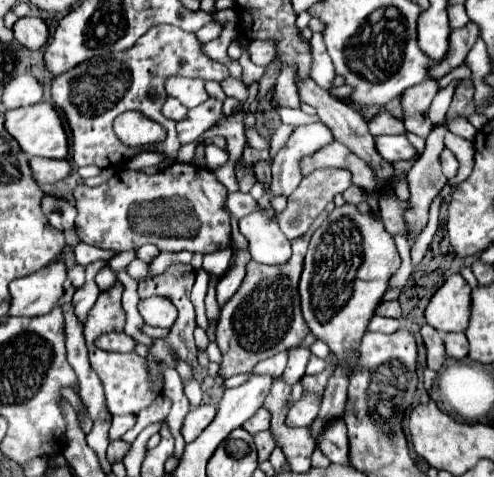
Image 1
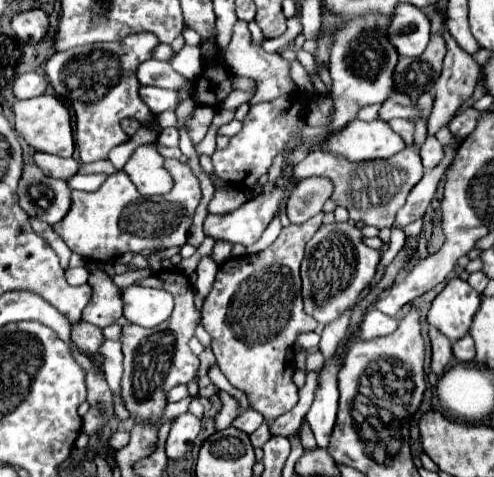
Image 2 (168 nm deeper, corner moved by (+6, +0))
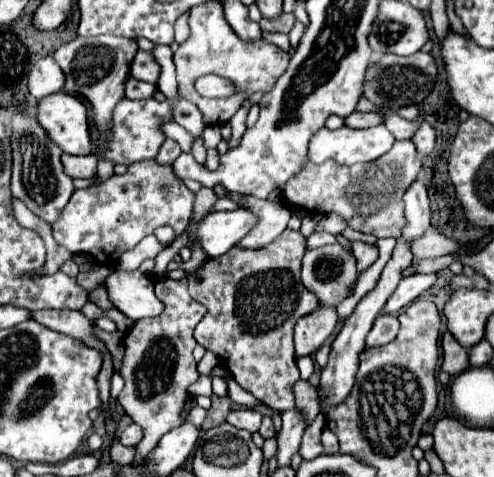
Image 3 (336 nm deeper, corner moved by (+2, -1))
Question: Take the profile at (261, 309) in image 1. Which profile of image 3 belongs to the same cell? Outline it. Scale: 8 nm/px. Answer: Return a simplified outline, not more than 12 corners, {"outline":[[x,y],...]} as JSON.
{"outline":[[306,237],[232,247],[188,277],[196,341],[294,409]]}

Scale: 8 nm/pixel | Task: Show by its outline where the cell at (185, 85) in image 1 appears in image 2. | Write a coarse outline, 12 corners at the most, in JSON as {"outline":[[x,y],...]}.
{"outline":[[142,62],[136,78],[144,86],[176,90],[188,84],[168,62]]}

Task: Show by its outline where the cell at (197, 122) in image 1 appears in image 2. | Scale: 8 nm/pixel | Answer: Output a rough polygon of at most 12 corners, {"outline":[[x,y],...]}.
{"outline":[[164,128],[156,142],[160,146],[178,146],[178,130]]}

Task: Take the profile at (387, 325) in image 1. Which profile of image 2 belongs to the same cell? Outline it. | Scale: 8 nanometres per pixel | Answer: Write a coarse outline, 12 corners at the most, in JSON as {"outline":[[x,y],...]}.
{"outline":[[376,308],[364,316],[360,340],[388,336],[396,330],[396,318]]}

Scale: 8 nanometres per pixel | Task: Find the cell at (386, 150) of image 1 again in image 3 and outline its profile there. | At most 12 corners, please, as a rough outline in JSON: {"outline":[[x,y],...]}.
{"outline":[[322,127],[308,159],[342,165],[366,163],[388,153],[394,135],[370,129]]}

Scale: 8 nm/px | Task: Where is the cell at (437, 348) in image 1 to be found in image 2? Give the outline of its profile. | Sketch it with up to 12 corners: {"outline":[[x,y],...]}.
{"outline":[[430,326],[432,372],[442,374],[452,360],[452,342]]}

